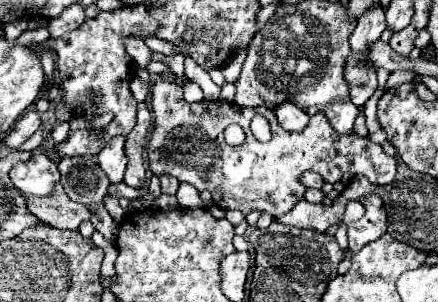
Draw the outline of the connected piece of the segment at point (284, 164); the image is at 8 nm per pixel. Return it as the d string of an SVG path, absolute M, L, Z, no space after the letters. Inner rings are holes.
M165 78L153 82L151 94L151 106L155 112L155 128L147 144L151 172L155 176L175 176L181 182L189 182L199 192L209 190L213 202L223 210L241 210L245 216L251 210L267 210L273 216L283 216L303 200L307 186L301 184L301 176L307 170L321 174L321 178L331 184L341 180L345 172L363 174L373 184L389 184L395 178L397 162L387 156L380 145L357 134L339 136L323 112L315 114L307 128L295 134L281 128L271 108L245 108L223 100L189 104L183 98L181 86ZM255 114L265 116L271 124L273 138L267 144L255 140L249 130L251 116ZM233 122L241 124L247 132L241 146L227 146L223 140L223 130Z

